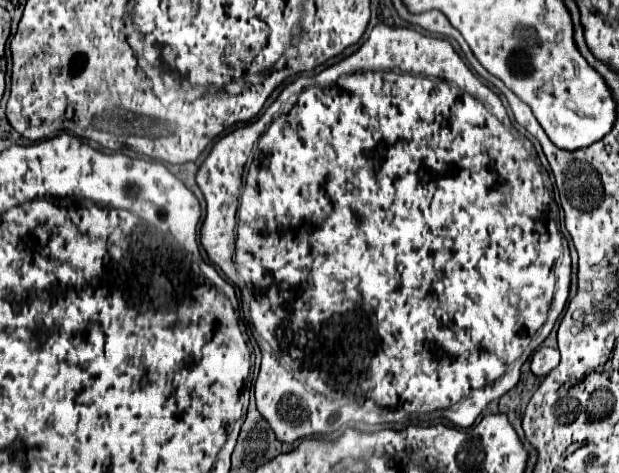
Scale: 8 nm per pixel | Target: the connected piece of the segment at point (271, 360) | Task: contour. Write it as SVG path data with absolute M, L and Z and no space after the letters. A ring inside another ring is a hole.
M386 24L374 26L370 38L352 56L328 66L318 76L299 76L280 92L280 96L256 122L224 134L212 146L210 154L196 172L196 184L206 200L206 218L200 228L200 242L208 258L220 266L229 281L236 286L244 282L254 288L249 317L253 337L262 353L260 371L254 384L258 412L268 420L276 438L284 444L292 444L304 436L332 434L348 422L406 422L410 418L408 414L434 410L446 410L452 414L450 408L454 404L460 406L458 412L462 414L458 414L458 418L450 416L450 422L470 428L486 404L498 400L506 394L506 390L516 386L520 380L520 368L526 362L522 358L526 346L538 330L543 340L550 334L568 300L572 282L568 241L566 238L562 240L558 228L558 206L554 218L554 196L544 186L540 165L526 152L524 142L518 138L519 132L513 128L500 97L484 86L464 64L464 52L458 42L431 32L426 35L431 36L408 28L390 28ZM248 160L250 168L242 190L242 172ZM366 400L372 400L376 408L362 408L360 404Z

